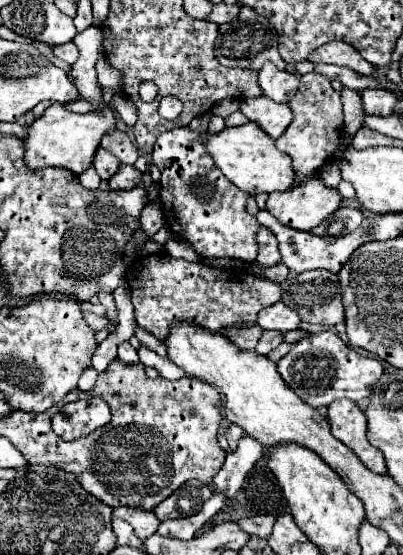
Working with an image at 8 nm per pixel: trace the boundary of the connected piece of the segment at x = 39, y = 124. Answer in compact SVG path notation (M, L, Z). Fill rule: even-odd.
M53 103L45 111L45 115L41 119L35 119L35 123L29 127L29 137L25 139L25 163L31 169L63 167L75 175L81 175L83 171L93 167L93 157L101 143L101 137L105 133L111 133L113 129L115 129L115 113L111 111L111 107L79 115L67 111L63 105Z

